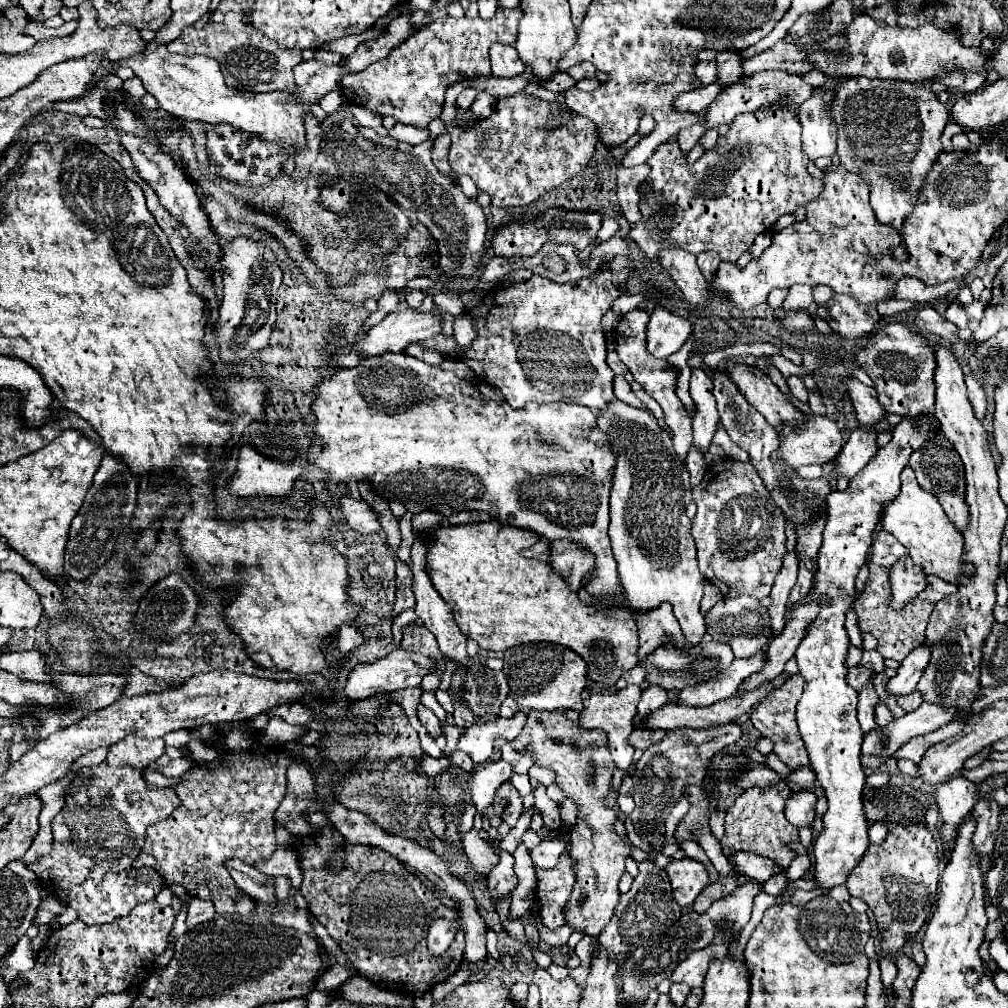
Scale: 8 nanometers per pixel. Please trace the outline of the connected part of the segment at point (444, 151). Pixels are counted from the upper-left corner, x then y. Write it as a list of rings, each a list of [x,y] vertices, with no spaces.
[[[440,134],[434,140],[432,146],[432,162],[442,174],[450,174],[450,164],[448,164],[448,148],[450,148],[450,134]]]

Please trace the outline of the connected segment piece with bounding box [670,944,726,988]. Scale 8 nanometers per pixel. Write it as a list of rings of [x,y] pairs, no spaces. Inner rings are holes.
[[[712,944],[708,948],[696,950],[692,952],[692,956],[688,956],[684,962],[680,962],[674,970],[674,974],[670,976],[670,982],[684,982],[690,988],[700,988],[706,976],[706,968],[708,962],[712,958],[712,954],[726,954],[726,946],[722,944]]]

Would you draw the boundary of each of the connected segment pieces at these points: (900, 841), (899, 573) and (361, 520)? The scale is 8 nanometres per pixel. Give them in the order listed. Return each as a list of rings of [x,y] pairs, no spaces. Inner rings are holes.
[[[890,824],[890,834],[884,844],[870,844],[868,856],[852,870],[846,888],[852,896],[862,898],[876,916],[876,926],[882,934],[880,950],[888,956],[900,952],[908,938],[924,926],[940,874],[938,844],[926,824]]]
[[[902,556],[896,564],[890,566],[888,580],[892,588],[890,606],[894,610],[902,610],[908,602],[918,596],[918,592],[926,588],[926,574],[920,566],[912,562],[910,556]]]
[[[342,496],[340,498],[340,508],[342,508],[342,512],[348,520],[348,526],[352,530],[362,532],[362,534],[372,534],[372,532],[382,530],[376,512],[364,500],[354,500],[350,496]]]

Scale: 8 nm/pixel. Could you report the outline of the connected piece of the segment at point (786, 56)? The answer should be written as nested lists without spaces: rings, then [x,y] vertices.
[[[778,40],[772,48],[748,58],[742,62],[744,76],[756,74],[760,70],[786,70],[796,74],[806,74],[816,70],[812,62],[808,62],[808,52],[800,46],[788,44],[784,40]]]

